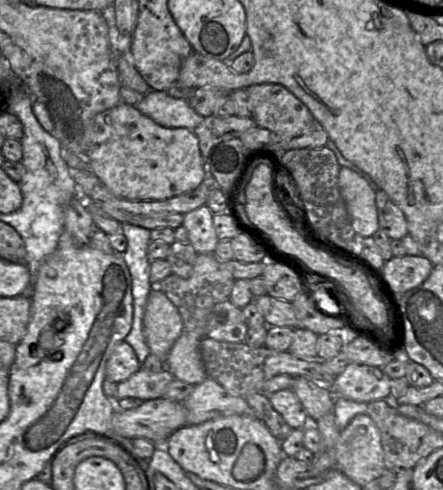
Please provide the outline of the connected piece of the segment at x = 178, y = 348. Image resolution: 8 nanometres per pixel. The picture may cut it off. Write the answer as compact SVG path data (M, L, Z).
M183 331L165 360L165 367L174 378L194 386L208 378L199 352L201 339L193 333Z

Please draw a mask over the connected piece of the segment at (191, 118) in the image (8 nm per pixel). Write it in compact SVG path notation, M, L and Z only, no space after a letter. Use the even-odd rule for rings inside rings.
M151 89L133 105L142 114L167 128L193 130L204 119L188 103L188 100L174 98L166 91Z

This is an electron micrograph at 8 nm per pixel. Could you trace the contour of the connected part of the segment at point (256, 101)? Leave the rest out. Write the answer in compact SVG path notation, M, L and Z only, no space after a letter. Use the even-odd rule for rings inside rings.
M261 83L245 88L251 117L258 127L268 129L281 138L283 151L299 148L321 148L328 141L328 134L308 108L293 93L280 84Z

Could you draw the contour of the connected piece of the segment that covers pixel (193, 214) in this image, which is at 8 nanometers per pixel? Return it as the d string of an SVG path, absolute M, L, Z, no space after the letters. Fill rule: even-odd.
M203 205L183 215L182 225L186 228L189 243L197 254L214 254L219 242L212 222L214 214Z

